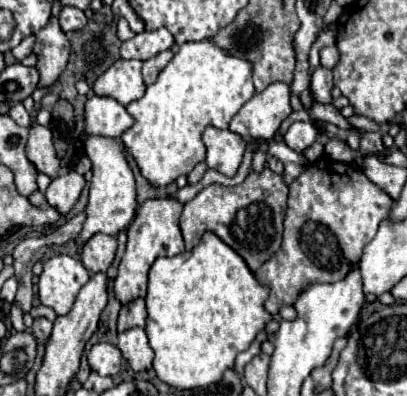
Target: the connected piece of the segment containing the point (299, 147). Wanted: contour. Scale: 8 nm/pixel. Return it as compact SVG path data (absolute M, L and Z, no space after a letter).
M294 122L284 134L286 146L298 154L304 154L304 150L310 148L318 138L320 138L320 132L312 122Z

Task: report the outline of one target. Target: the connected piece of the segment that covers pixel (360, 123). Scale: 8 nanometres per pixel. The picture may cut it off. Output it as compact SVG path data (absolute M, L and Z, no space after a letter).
M354 114L354 116L346 118L346 120L348 120L354 128L360 128L360 130L364 130L364 132L368 132L368 130L376 130L376 128L378 128L376 122L372 122L372 120L364 118L364 116L358 116L358 114Z

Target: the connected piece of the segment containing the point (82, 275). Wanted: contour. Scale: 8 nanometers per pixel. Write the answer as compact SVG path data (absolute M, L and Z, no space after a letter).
M58 254L44 262L44 272L38 282L38 296L44 306L50 306L58 316L68 314L76 294L88 282L88 272L80 260Z

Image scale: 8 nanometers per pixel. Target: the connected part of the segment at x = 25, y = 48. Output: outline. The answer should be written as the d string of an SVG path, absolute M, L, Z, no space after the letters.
M34 36L24 38L24 40L12 50L12 54L14 54L14 58L20 62L20 60L24 60L24 58L32 52L32 48L34 48Z

